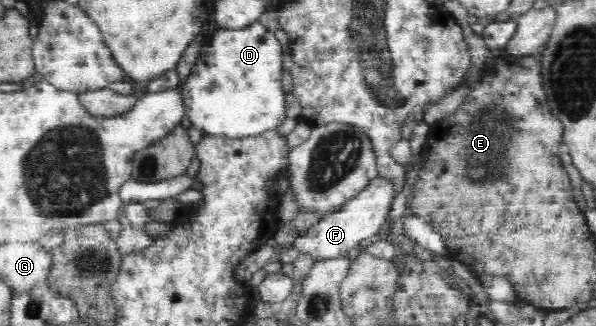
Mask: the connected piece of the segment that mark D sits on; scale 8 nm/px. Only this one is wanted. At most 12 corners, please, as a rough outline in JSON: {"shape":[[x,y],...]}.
{"shape":[[256,22],[219,29],[183,85],[204,135],[286,115],[282,47]]}

